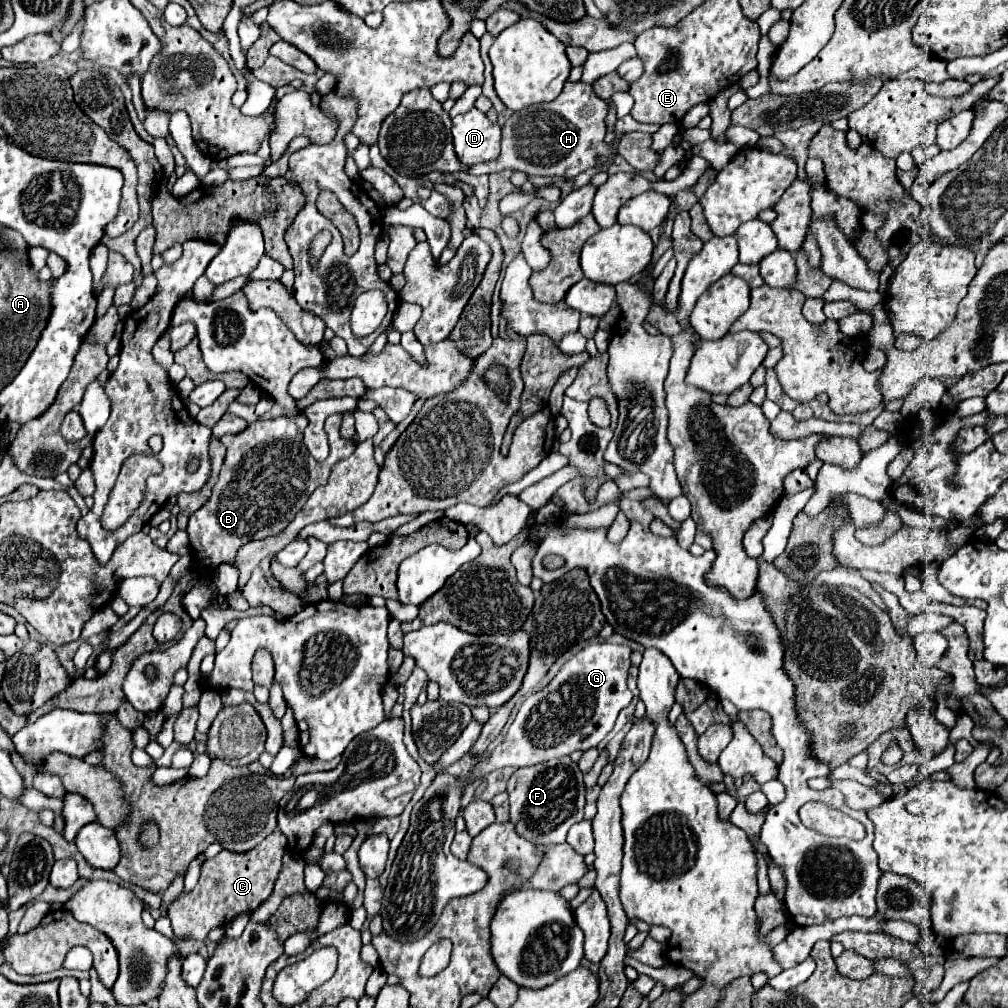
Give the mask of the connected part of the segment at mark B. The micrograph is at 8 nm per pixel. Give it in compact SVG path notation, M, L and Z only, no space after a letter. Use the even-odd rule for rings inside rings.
M304 414L256 420L244 432L220 438L226 446L220 478L212 488L210 500L190 516L186 528L190 544L198 556L198 574L214 570L220 564L236 564L236 550L242 544L282 532L282 528L292 522L296 508L304 506L318 486L326 484L332 466L356 450L354 440L344 440L340 436L340 420L340 414L326 418L330 456L324 462L316 462L302 442L302 432L308 424Z

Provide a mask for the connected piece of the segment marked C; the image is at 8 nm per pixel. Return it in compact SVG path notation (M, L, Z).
M276 829L266 840L262 840L256 848L248 852L234 854L222 850L214 858L206 860L200 870L198 886L190 894L178 896L178 900L168 906L174 936L204 942L210 930L226 926L238 914L252 914L272 894L282 868L282 858L288 850L287 838Z

